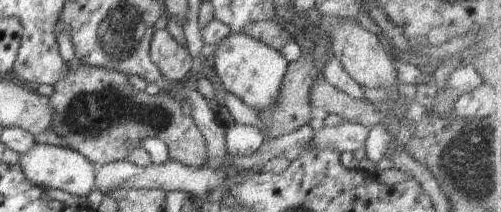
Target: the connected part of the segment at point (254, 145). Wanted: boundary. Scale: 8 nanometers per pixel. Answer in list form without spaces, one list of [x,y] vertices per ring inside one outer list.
[[[235,123],[226,129],[225,148],[230,155],[251,156],[261,148],[265,138],[255,126]]]

